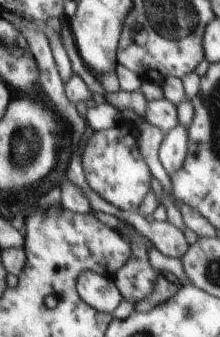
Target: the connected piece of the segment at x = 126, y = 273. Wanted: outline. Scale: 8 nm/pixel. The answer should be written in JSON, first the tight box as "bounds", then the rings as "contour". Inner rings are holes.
{"bounds":[113,230,159,304],"contour":[[[123,230],[122,235],[130,243],[131,255],[113,275],[113,280],[124,299],[136,304],[151,295],[159,272],[150,262],[153,245],[149,239],[136,230],[129,237],[128,231]]]}

